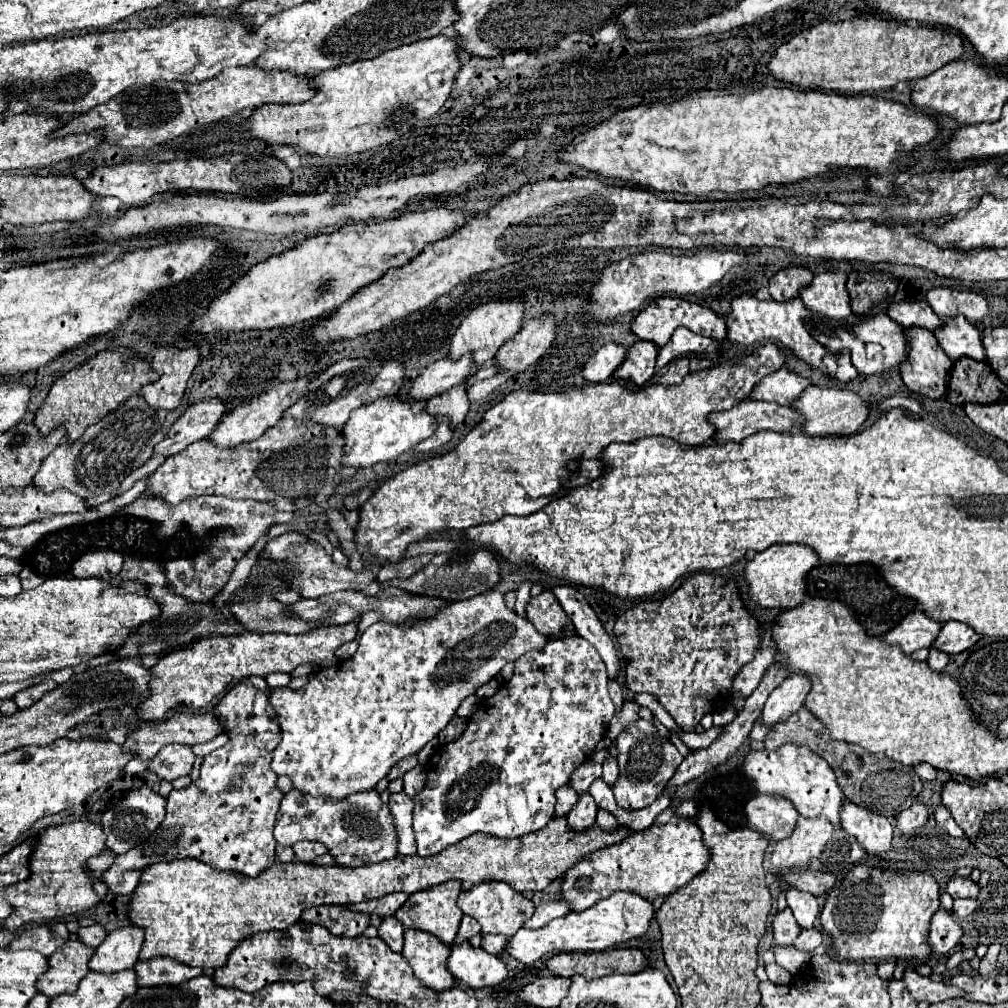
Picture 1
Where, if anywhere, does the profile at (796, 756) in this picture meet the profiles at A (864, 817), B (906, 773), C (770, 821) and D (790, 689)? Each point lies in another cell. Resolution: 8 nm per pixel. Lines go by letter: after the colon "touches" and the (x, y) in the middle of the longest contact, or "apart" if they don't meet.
A: touches (839, 812)
B: touches (820, 757)
C: touches (782, 797)
D: apart

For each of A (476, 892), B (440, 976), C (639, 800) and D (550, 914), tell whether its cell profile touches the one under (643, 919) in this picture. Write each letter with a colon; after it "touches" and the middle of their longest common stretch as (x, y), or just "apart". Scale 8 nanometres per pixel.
A: touches (516, 932)
B: apart
C: apart
D: touches (547, 923)

